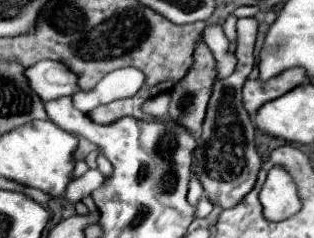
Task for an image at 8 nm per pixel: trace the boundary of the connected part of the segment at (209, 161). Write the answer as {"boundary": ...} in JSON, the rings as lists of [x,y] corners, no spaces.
{"boundary":[[[255,17],[237,21],[237,51],[235,51],[237,67],[227,79],[221,79],[213,85],[213,95],[203,123],[203,133],[195,149],[197,177],[201,179],[209,201],[221,205],[223,209],[229,209],[237,203],[231,191],[249,179],[251,169],[253,167],[257,167],[257,171],[261,169],[261,157],[255,149],[255,129],[241,103],[241,87],[253,69],[253,45],[257,39],[257,27],[259,27],[259,19]]]}

